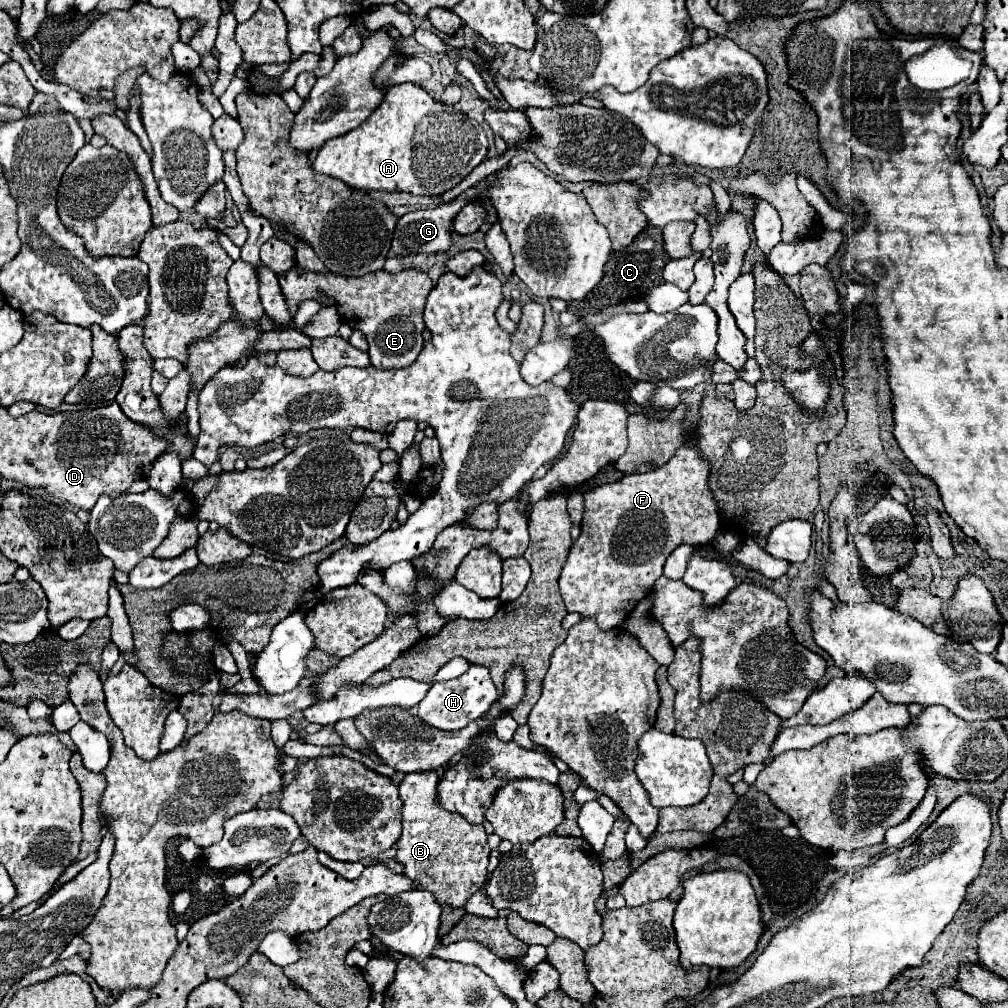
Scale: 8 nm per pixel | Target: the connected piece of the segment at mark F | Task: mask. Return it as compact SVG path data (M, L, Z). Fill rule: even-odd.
M691 442L681 446L677 454L657 470L631 474L621 478L619 482L603 484L587 492L581 536L573 544L559 578L561 598L567 612L579 612L585 614L585 618L593 618L601 630L621 626L633 612L635 604L649 596L655 580L663 574L663 564L667 556L679 544L709 544L717 534L719 514L715 500L707 488L707 474L709 462L699 456L697 446Z

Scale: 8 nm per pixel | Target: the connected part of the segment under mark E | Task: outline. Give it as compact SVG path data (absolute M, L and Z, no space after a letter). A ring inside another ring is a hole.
M291 268L289 272L279 276L281 290L287 298L291 314L295 314L297 304L305 298L317 298L319 292L329 296L329 302L321 300L323 304L335 304L343 322L351 328L359 328L369 342L369 356L371 364L379 370L393 370L411 366L413 360L423 350L423 308L425 300L433 288L431 278L419 270L401 270L399 274L391 274L387 270L371 272L363 278L343 278L337 274L315 274L303 272L299 268Z

